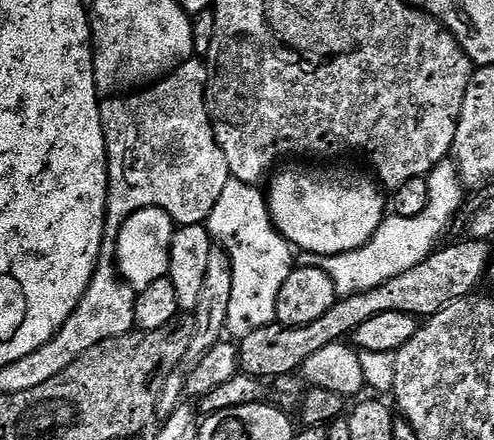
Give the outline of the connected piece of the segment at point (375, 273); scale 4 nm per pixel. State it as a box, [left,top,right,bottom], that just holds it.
[310,162,464,297]

